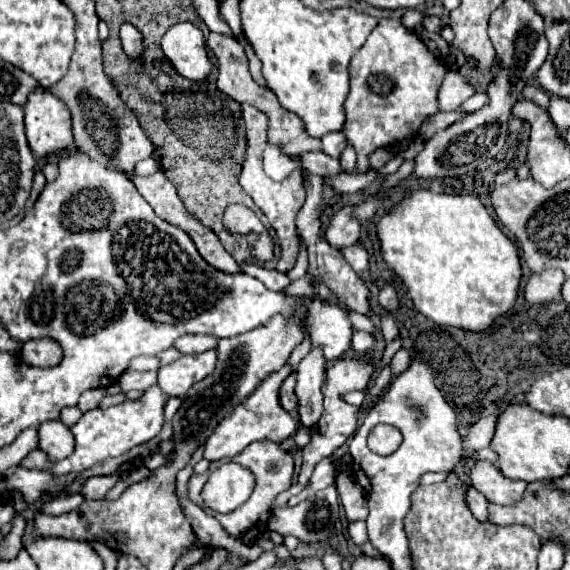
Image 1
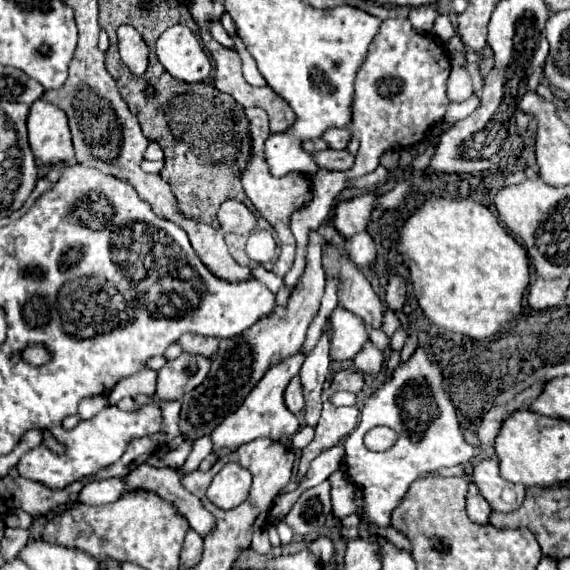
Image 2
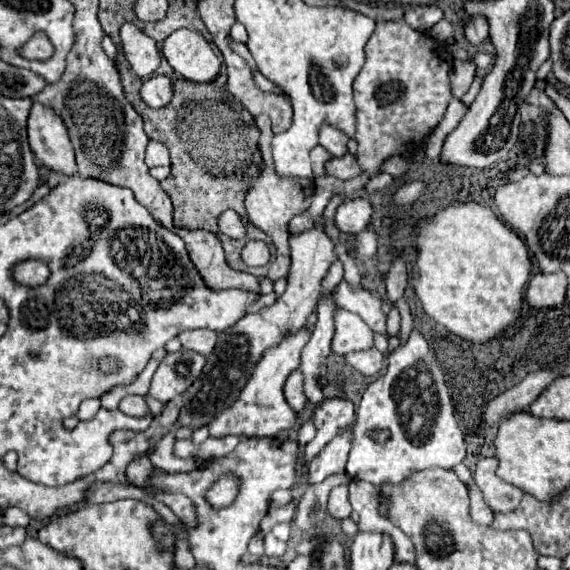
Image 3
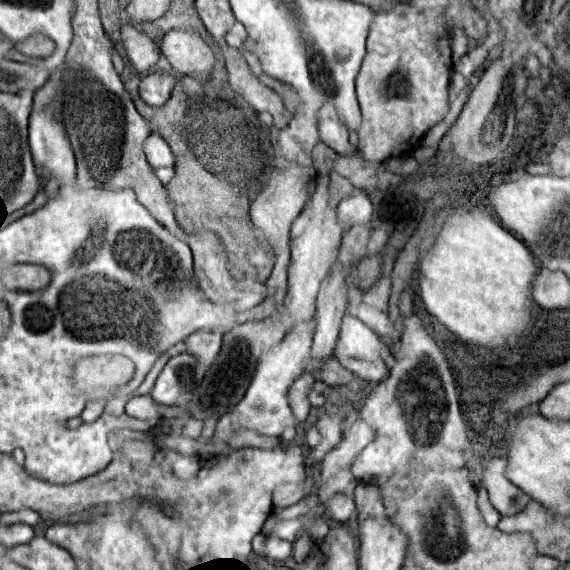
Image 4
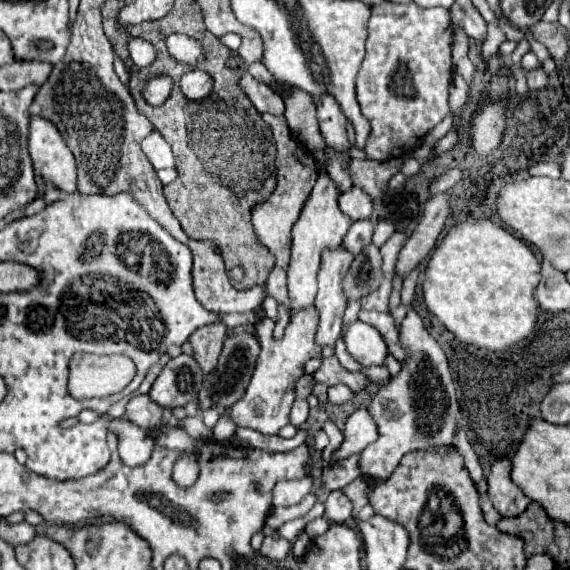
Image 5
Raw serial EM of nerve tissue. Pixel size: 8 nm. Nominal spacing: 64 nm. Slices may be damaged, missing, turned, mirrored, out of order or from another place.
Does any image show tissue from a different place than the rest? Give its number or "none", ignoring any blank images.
none

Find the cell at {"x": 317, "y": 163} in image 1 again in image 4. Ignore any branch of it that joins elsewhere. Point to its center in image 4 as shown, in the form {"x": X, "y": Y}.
{"x": 364, "y": 175}

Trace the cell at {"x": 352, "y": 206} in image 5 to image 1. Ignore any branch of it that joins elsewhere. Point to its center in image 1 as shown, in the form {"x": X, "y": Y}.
{"x": 344, "y": 232}

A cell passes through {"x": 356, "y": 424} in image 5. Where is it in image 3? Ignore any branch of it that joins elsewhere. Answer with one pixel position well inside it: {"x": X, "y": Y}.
{"x": 333, "y": 460}

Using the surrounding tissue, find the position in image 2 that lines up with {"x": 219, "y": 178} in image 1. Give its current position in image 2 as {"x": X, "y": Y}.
{"x": 215, "y": 175}

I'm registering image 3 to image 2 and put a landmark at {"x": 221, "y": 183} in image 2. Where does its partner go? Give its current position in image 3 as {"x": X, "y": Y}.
{"x": 221, "y": 190}

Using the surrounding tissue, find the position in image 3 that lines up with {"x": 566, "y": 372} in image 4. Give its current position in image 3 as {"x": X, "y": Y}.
{"x": 557, "y": 375}

